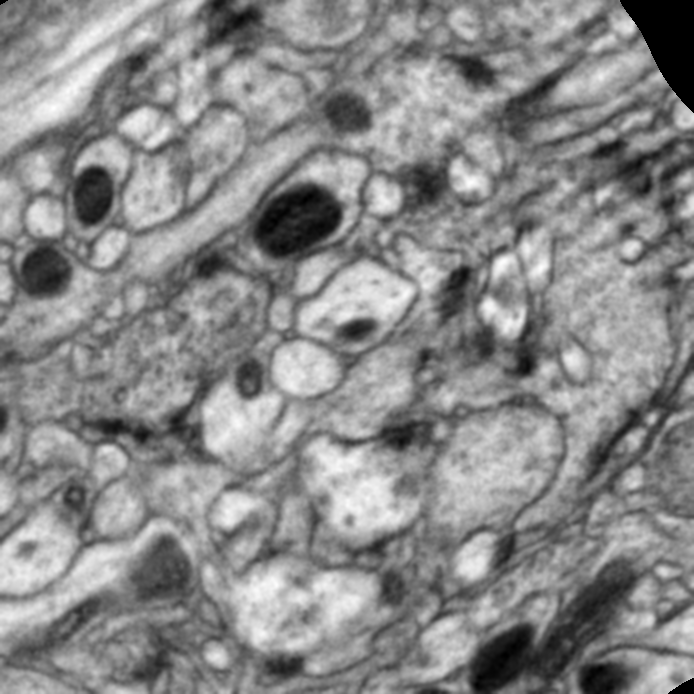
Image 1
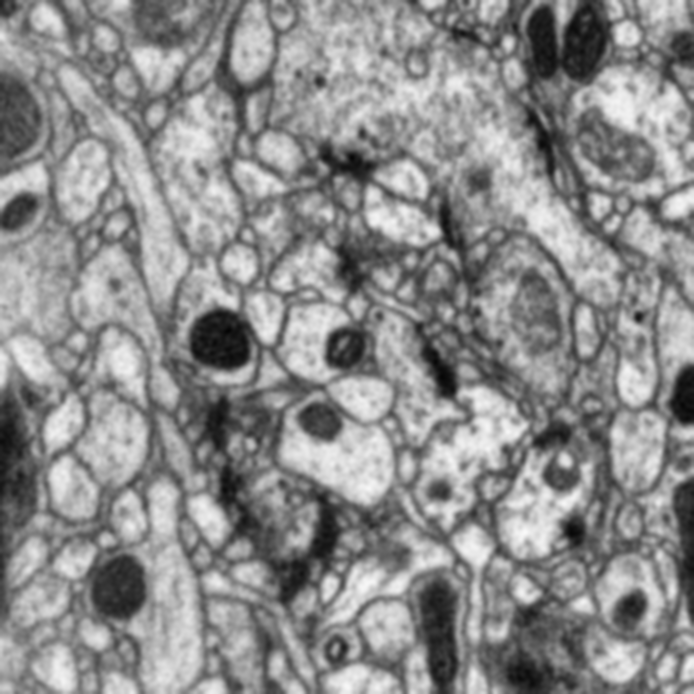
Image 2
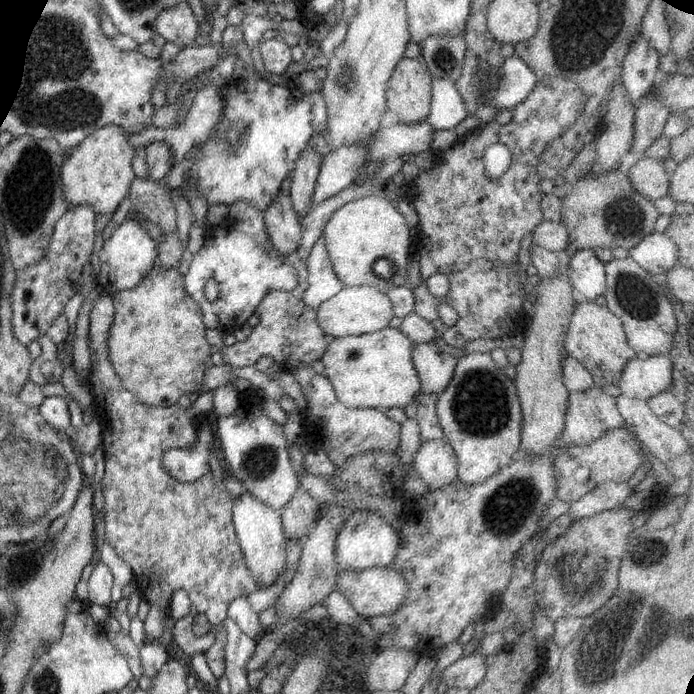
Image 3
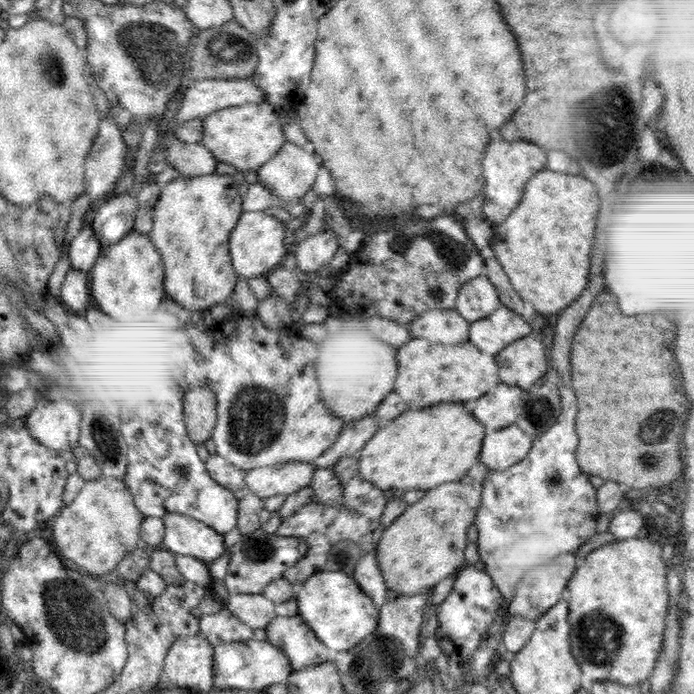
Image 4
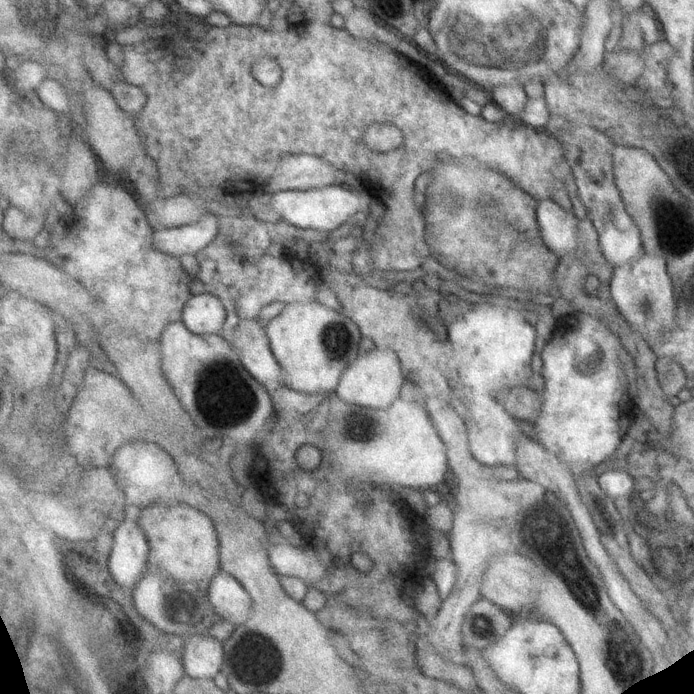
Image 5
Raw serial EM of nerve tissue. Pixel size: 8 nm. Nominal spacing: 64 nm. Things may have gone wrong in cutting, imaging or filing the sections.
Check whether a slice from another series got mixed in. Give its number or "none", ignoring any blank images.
4

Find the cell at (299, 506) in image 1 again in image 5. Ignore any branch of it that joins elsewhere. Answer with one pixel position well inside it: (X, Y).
(525, 403)

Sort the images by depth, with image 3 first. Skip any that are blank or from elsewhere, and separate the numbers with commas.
3, 1, 5, 2

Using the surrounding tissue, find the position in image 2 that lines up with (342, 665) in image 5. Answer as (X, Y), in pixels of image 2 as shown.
(195, 632)

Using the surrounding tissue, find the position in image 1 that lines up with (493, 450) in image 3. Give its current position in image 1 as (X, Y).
(326, 170)

